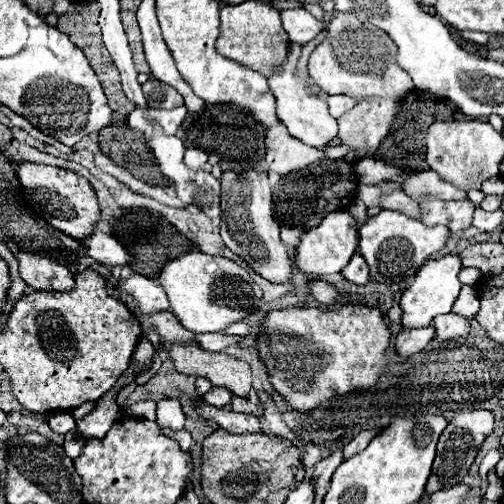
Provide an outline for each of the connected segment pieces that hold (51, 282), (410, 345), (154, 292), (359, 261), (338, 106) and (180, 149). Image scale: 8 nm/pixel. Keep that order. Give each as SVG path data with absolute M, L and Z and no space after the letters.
M18 251L20 277L38 291L70 291L74 275L66 265L60 265L48 257L40 257L30 251Z
M424 327L424 329L404 329L396 337L396 351L400 357L410 357L414 353L420 353L430 339L434 339L434 327Z
M134 273L130 279L120 281L116 285L116 291L128 293L142 315L152 315L170 309L166 291L154 279L148 279L144 275Z
M354 253L354 257L350 259L350 263L342 269L342 275L344 275L348 281L356 283L356 285L364 285L364 283L370 281L368 265L366 265L366 261L364 261L364 257L362 257L360 253Z
M332 95L328 97L328 107L330 107L330 115L340 119L344 113L348 113L358 101L352 99L352 97L346 97L346 95Z
M154 123L154 135L152 139L148 141L148 147L152 149L162 173L174 183L176 187L176 193L178 197L184 201L184 203L192 203L192 205L198 205L202 207L202 211L208 215L208 217L220 217L220 179L216 179L210 171L202 171L202 169L190 169L184 165L184 143L180 137L176 135L166 135L156 123Z

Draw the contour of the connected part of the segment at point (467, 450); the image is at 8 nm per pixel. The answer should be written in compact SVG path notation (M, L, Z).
M472 409L472 411L458 413L448 423L448 427L442 431L440 441L438 441L438 453L436 453L436 459L434 459L432 475L430 475L428 485L426 485L426 497L430 497L434 491L448 489L456 483L462 483L462 477L468 473L482 441L492 433L492 429L494 429L494 415L486 409Z

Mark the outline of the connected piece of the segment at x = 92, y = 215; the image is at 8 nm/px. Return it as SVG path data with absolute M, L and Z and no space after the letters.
M18 161L16 177L22 185L24 197L26 197L28 205L32 207L32 211L38 213L44 221L52 223L54 229L58 229L74 239L82 239L82 237L88 237L92 233L92 229L96 227L96 223L100 221L100 207L98 207L96 193L82 175L68 171L68 169L54 167L54 165Z

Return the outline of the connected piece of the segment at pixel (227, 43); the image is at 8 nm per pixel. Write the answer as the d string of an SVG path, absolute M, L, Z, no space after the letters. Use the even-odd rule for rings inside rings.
M246 1L238 5L224 5L220 9L220 35L216 39L216 51L220 51L220 55L268 77L272 69L282 65L288 45L290 39L282 29L280 13L272 5L264 1Z

